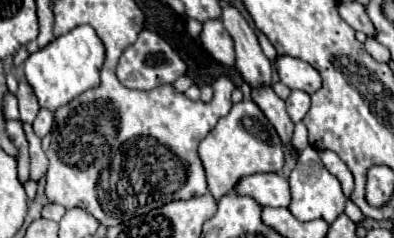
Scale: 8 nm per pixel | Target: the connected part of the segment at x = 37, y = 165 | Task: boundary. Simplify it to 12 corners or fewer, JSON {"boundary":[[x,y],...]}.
{"boundary":[[22,125],[30,151],[30,177],[38,183],[48,169],[48,157],[32,127]]}

